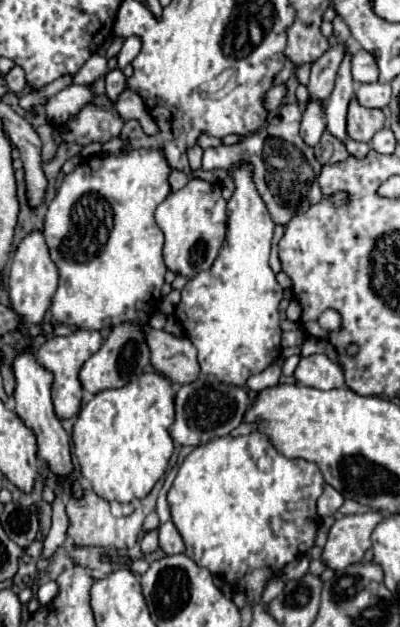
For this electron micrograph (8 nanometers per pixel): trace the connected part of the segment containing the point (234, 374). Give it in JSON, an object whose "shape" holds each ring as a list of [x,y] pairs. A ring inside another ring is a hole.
{"shape":[[[241,162],[231,170],[235,178],[235,194],[227,202],[227,236],[215,264],[207,272],[191,278],[181,290],[181,300],[175,308],[185,336],[195,344],[199,356],[199,366],[203,374],[215,376],[217,380],[233,386],[245,386],[247,378],[263,372],[273,364],[281,354],[281,328],[279,328],[279,302],[283,298],[283,288],[275,280],[275,272],[269,268],[269,250],[273,238],[273,220],[267,212],[265,202],[257,194],[257,188],[251,180],[251,164]]]}

